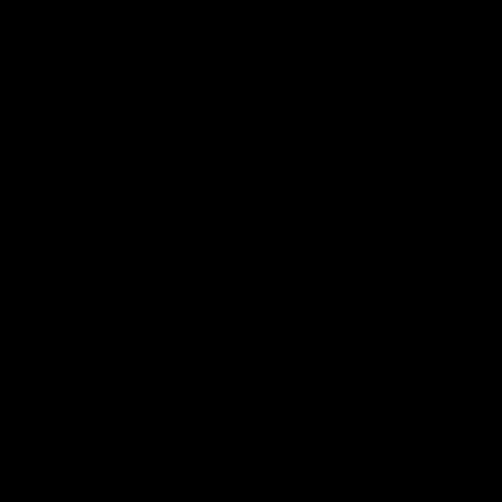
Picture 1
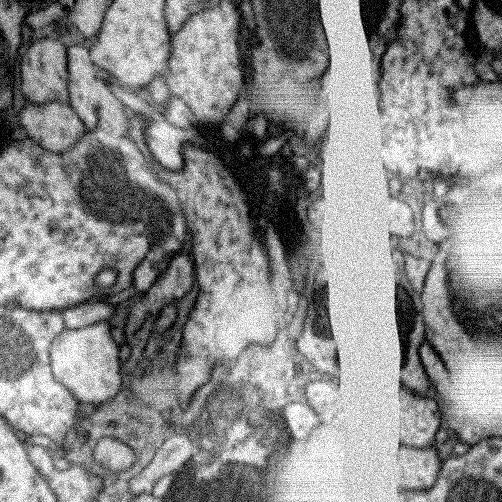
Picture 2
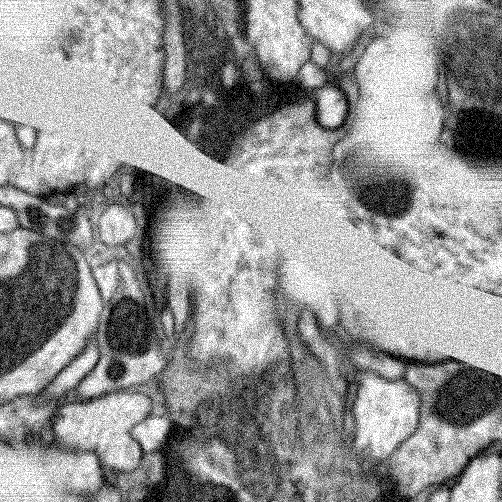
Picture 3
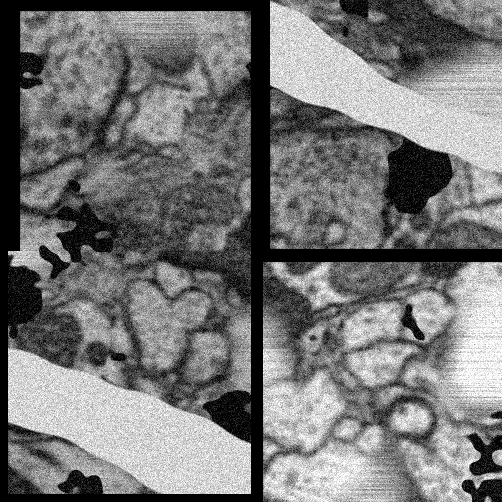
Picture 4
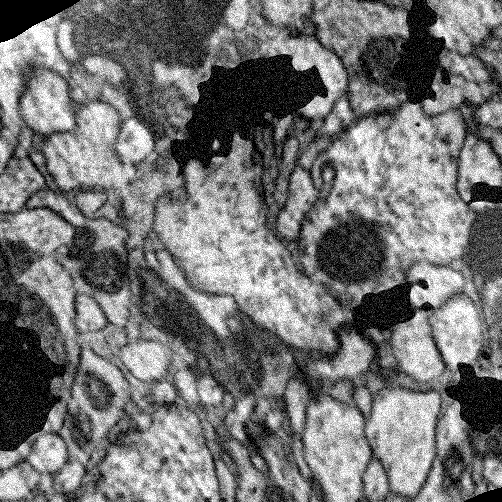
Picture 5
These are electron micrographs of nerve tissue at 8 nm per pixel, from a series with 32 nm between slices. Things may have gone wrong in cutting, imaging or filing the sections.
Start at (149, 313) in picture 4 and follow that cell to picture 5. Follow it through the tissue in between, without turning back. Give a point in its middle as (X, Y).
(88, 158)

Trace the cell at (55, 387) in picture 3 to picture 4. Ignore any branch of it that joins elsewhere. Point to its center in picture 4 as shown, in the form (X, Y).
(64, 455)

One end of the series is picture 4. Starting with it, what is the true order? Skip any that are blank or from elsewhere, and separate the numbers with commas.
4, 3, 2, 5

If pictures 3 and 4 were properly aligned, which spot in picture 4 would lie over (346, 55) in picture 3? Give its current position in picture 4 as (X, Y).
(354, 398)

